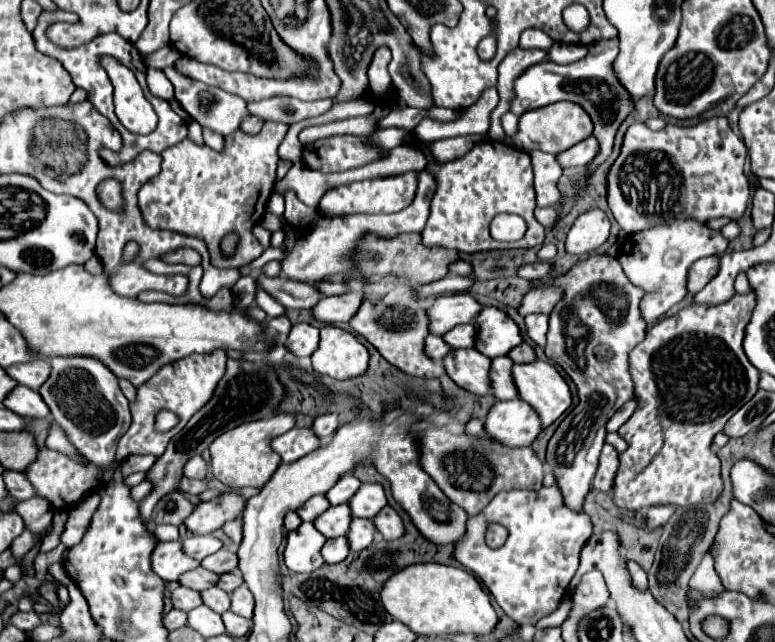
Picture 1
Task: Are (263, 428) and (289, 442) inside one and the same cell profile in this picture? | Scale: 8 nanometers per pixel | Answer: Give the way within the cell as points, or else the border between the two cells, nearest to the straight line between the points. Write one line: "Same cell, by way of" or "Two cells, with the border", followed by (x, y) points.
Two cells, with the border (281, 462), (281, 457), (272, 449), (271, 442), (276, 437), (287, 433), (299, 424)

